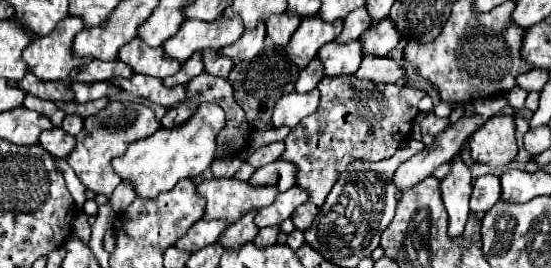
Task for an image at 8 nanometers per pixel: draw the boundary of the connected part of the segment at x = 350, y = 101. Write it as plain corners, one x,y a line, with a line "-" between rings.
355,75
323,77
317,87
321,91
319,109
289,133
285,139
287,149
281,157
299,167
297,185
309,191
309,201
293,215
295,227
301,231
311,225
339,173
343,173
351,161
383,161
393,157
399,145
409,139
413,121
419,115
417,103
427,95
409,85
375,83
369,79
357,79

